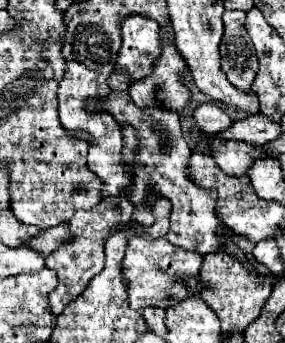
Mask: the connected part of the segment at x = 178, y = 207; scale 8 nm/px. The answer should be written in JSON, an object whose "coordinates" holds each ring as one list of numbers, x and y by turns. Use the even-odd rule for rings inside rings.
{"coordinates":[[110,91,104,99,88,99,86,107,92,113,94,111,106,111,116,119,116,123,120,127,130,125,136,131,138,157,134,159,134,183,128,189,128,199,134,203,132,219,144,226,152,225,155,218,145,207,146,196,153,192,156,195,168,197,172,201,172,217,170,217,170,229,168,229,166,239,172,245,206,255,210,251,220,249,220,245,224,243,224,249,228,253,232,253,240,261,246,261,244,253,230,239,218,237,218,231,226,229,226,225,214,213,216,191,204,191,204,189,196,187,190,179,184,179,184,167,188,167,188,155,192,151,190,151,190,147,182,135,178,113,162,109,162,107,140,109,134,105,134,101,128,93,120,93,120,91]]}

